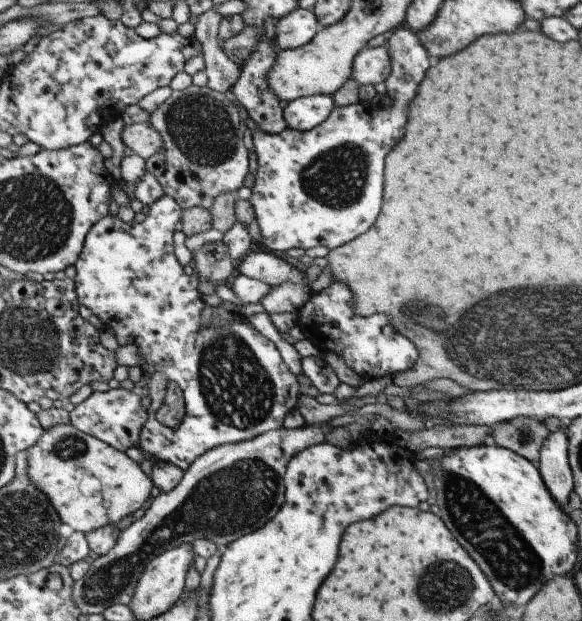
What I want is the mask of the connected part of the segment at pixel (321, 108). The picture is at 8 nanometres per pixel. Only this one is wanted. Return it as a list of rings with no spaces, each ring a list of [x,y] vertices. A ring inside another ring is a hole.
[[[319,95],[295,99],[285,104],[285,120],[288,128],[307,132],[324,123],[336,109],[332,96]]]

